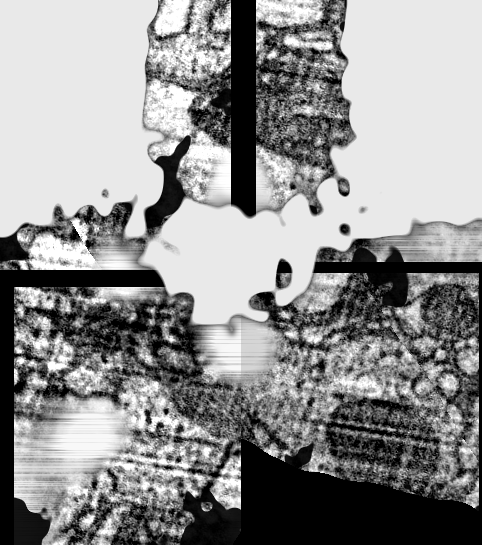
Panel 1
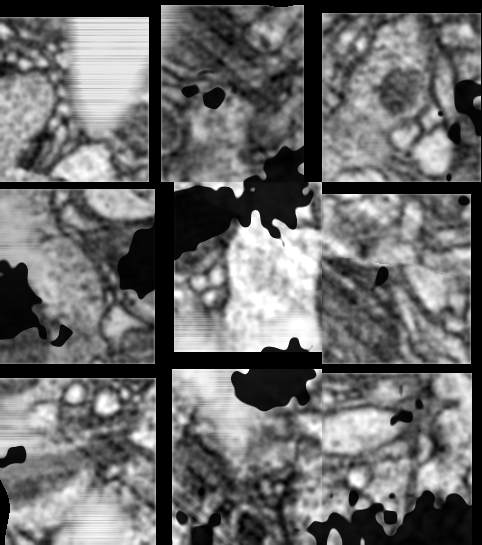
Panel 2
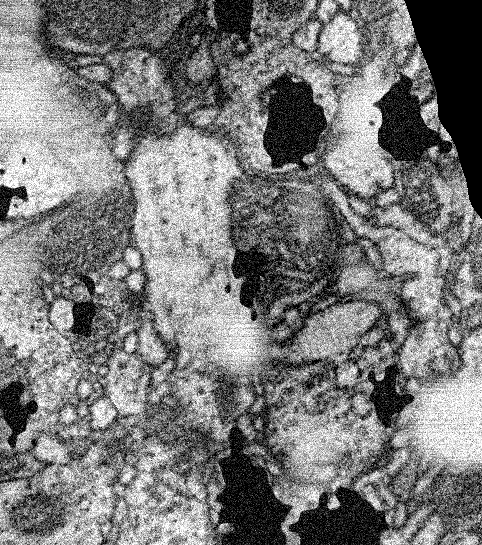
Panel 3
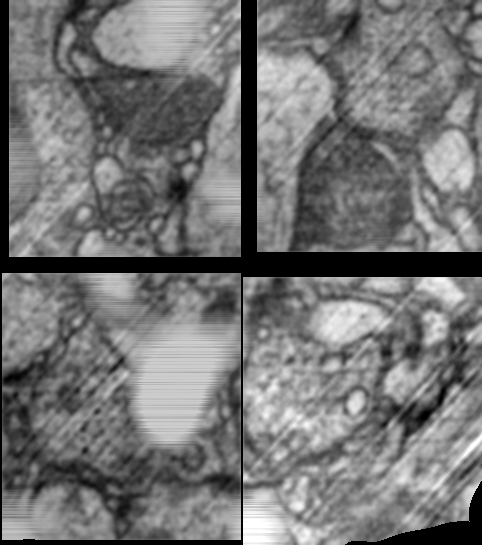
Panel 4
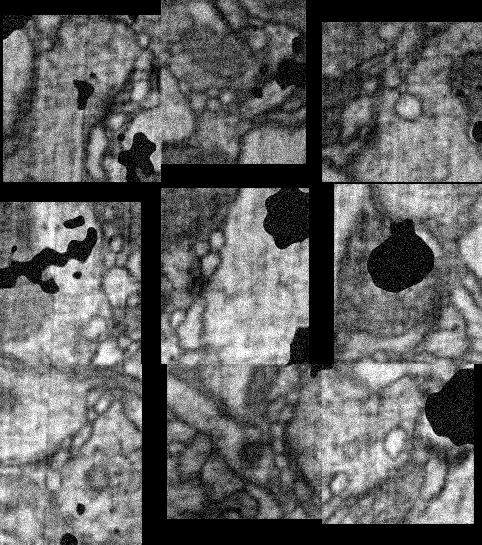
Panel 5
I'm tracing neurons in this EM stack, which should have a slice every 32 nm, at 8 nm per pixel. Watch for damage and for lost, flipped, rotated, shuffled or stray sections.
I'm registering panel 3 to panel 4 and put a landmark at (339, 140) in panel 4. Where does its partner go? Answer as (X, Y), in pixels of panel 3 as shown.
(256, 195)

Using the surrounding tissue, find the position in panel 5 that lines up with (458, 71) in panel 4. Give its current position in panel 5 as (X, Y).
(479, 175)

